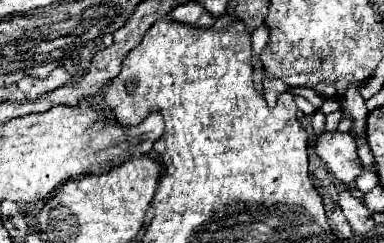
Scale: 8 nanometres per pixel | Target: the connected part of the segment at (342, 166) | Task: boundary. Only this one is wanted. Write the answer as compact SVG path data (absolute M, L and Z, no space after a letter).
M322 132L320 136L316 136L316 154L318 158L332 170L332 174L342 180L346 186L354 186L356 176L362 172L362 162L356 154L356 140L352 138L350 132Z

